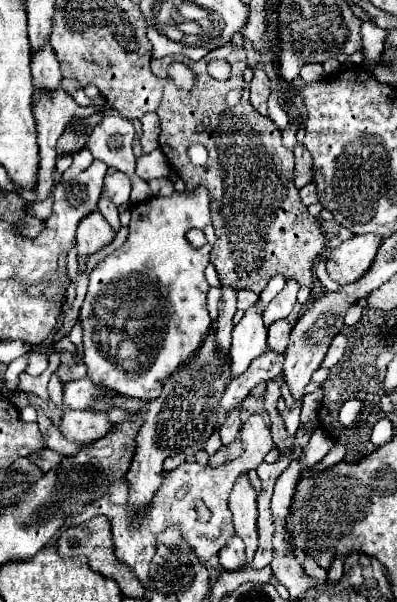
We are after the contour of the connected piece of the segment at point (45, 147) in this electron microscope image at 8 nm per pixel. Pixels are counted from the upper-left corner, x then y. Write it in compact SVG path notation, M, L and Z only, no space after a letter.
M62 87L54 89L54 91L44 91L38 89L38 93L34 93L34 117L36 117L36 129L38 129L38 147L40 147L40 169L38 169L38 185L36 185L36 195L38 199L46 199L52 191L52 171L54 171L54 163L56 163L56 141L62 135L64 127L68 125L68 121L72 121L74 117L86 117L90 113L94 113L96 107L80 107Z

